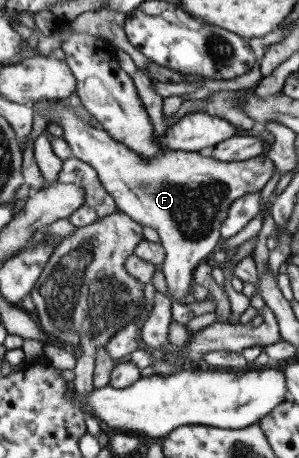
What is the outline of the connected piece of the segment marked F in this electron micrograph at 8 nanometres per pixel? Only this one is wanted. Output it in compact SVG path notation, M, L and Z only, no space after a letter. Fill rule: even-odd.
M62 99L49 100L51 103L48 103L48 110L44 115L50 117L50 120L63 130L61 138L66 141L70 148L70 157L78 158L94 169L99 182L106 193L114 200L117 209L125 213L132 221L157 231L159 244L165 251L158 276L162 279L162 285L170 294L169 297L172 301L182 304L184 297L191 293L194 268L201 261L209 259L212 252L219 247L222 238L219 227L230 204L240 196L260 191L274 173L273 164L264 155L254 156L242 161L223 162L211 158L207 154L204 156L204 152L180 150L161 151L159 155L145 158L113 140L100 127L94 127L78 120L72 112L72 107L65 105Z

